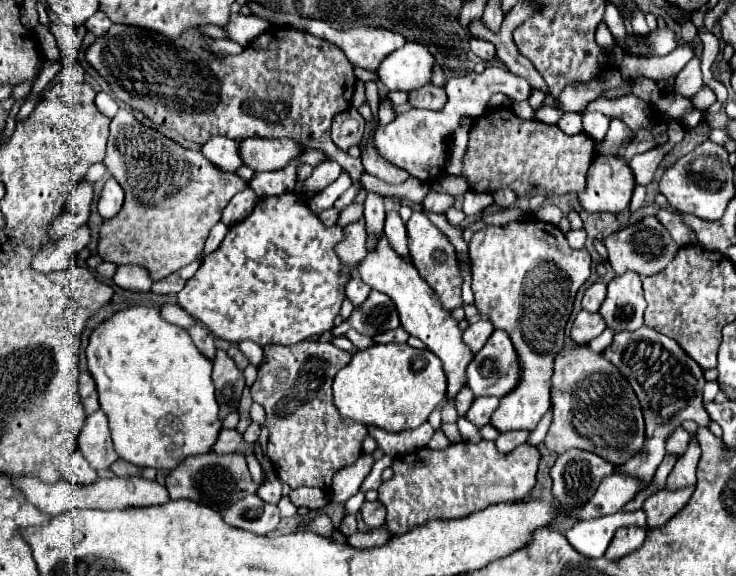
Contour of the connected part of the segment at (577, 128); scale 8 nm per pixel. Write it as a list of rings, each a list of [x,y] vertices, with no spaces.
[[[563,114],[557,124],[569,136],[579,134],[581,132],[581,114]]]

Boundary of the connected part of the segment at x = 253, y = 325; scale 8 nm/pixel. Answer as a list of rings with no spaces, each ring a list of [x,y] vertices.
[[[293,192],[261,198],[245,220],[229,228],[221,246],[203,258],[195,276],[189,278],[185,288],[177,294],[177,302],[193,318],[205,324],[211,334],[235,344],[251,340],[259,346],[289,346],[319,336],[333,328],[333,320],[343,302],[345,282],[351,278],[351,272],[341,274],[341,262],[333,252],[335,244],[341,240],[343,230],[339,226],[327,228],[319,216],[309,210],[307,202]]]

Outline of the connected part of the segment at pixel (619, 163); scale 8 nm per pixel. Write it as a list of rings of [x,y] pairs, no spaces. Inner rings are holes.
[[[597,156],[587,172],[587,188],[579,194],[585,212],[619,214],[629,206],[635,178],[625,158]]]

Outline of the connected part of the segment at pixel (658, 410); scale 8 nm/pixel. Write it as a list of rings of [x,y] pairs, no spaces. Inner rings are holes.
[[[641,326],[635,332],[615,334],[613,342],[603,350],[603,358],[607,358],[613,366],[617,366],[619,372],[623,372],[625,378],[629,380],[629,384],[633,386],[633,390],[641,402],[641,408],[643,408],[645,432],[647,432],[647,440],[645,440],[641,452],[635,454],[623,466],[619,466],[615,472],[629,474],[631,478],[643,482],[643,486],[645,486],[653,480],[655,470],[665,456],[667,436],[677,426],[681,426],[681,422],[695,420],[699,426],[709,426],[709,422],[711,422],[711,416],[707,414],[707,410],[703,406],[703,386],[705,386],[703,370],[691,360],[691,356],[687,356],[683,350],[679,350],[675,340],[671,340],[669,336],[663,336],[647,326]],[[669,348],[677,348],[677,350],[673,354],[669,354]],[[677,362],[683,362],[687,366],[687,374],[681,376],[681,384],[687,390],[669,390],[669,364],[677,364]]]

